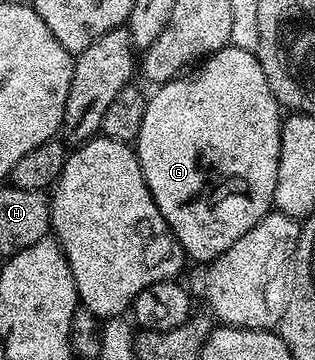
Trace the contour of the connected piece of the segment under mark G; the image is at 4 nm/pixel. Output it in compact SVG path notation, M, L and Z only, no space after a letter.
M223 48L207 57L199 66L193 67L187 74L181 74L175 80L159 85L147 97L145 114L142 117L141 129L134 141L136 157L142 166L142 174L146 178L146 186L162 214L166 218L168 229L175 234L176 241L182 246L185 257L192 262L211 262L219 258L246 230L254 227L262 217L273 211L274 186L278 186L278 158L280 157L280 126L282 123L282 105L274 98L274 90L270 90L270 82L266 82L266 74L262 70L260 60L255 52L247 52L241 48Z

